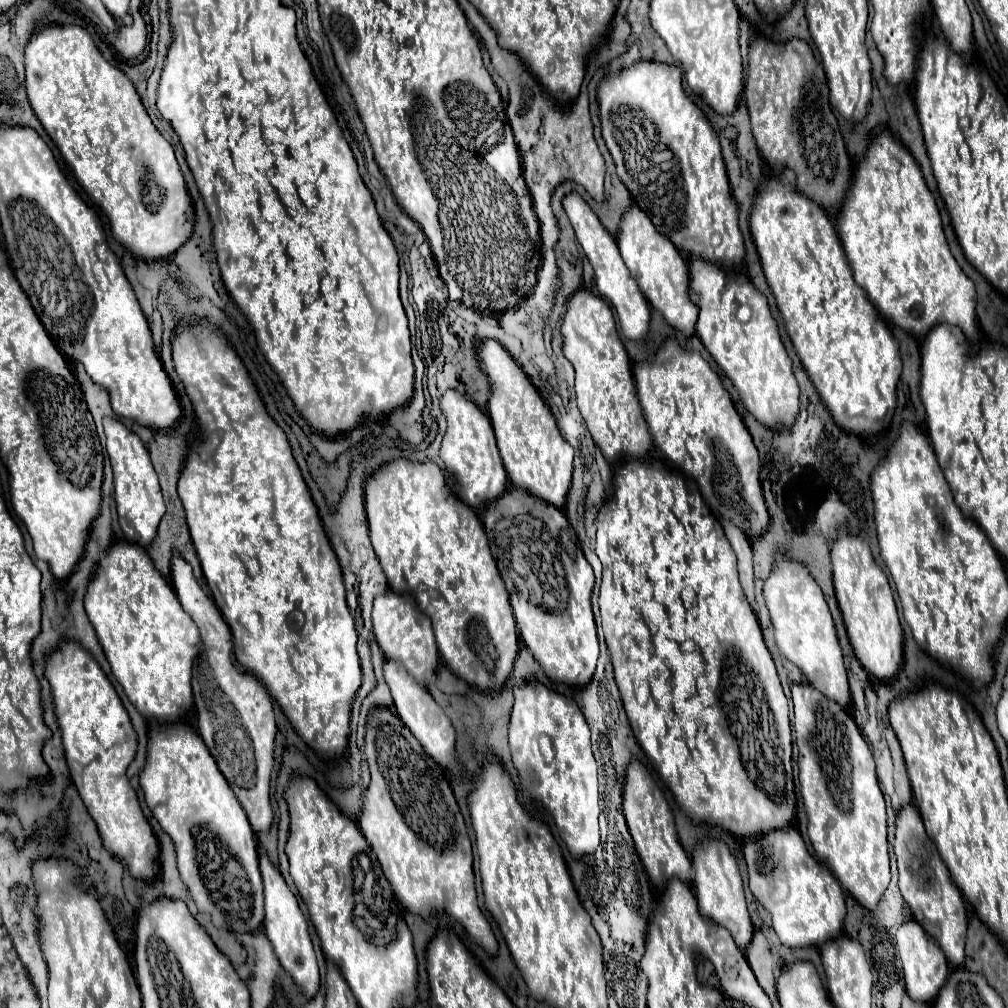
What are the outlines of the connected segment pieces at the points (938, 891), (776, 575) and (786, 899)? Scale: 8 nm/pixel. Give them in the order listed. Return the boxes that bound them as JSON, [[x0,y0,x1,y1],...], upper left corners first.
[[893,804,967,966],[763,552,851,706],[743,826,845,948]]

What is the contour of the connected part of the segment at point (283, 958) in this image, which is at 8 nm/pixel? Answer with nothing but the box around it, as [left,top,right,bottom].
[259,846,319,996]

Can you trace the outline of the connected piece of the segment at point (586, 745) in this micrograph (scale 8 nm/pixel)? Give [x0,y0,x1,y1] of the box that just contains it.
[509,680,599,858]

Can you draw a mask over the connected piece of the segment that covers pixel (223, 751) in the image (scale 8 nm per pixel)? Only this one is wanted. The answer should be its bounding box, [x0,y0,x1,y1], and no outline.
[171,552,277,832]

